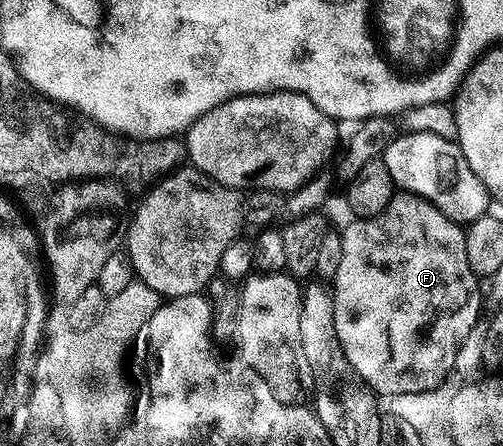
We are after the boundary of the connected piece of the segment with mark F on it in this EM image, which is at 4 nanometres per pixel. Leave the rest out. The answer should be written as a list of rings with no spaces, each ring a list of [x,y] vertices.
[[[398,191],[391,202],[379,214],[366,220],[350,219],[346,228],[340,229],[343,238],[343,255],[339,261],[339,270],[333,275],[331,291],[335,306],[335,334],[339,334],[339,342],[343,346],[343,354],[347,354],[347,362],[367,382],[367,386],[377,393],[378,397],[388,398],[395,394],[419,394],[438,388],[444,380],[450,379],[453,367],[457,364],[457,355],[460,354],[460,344],[473,332],[477,319],[481,316],[481,288],[479,277],[471,270],[471,262],[467,262],[467,242],[465,228],[451,218],[447,218],[431,202],[409,192]]]

